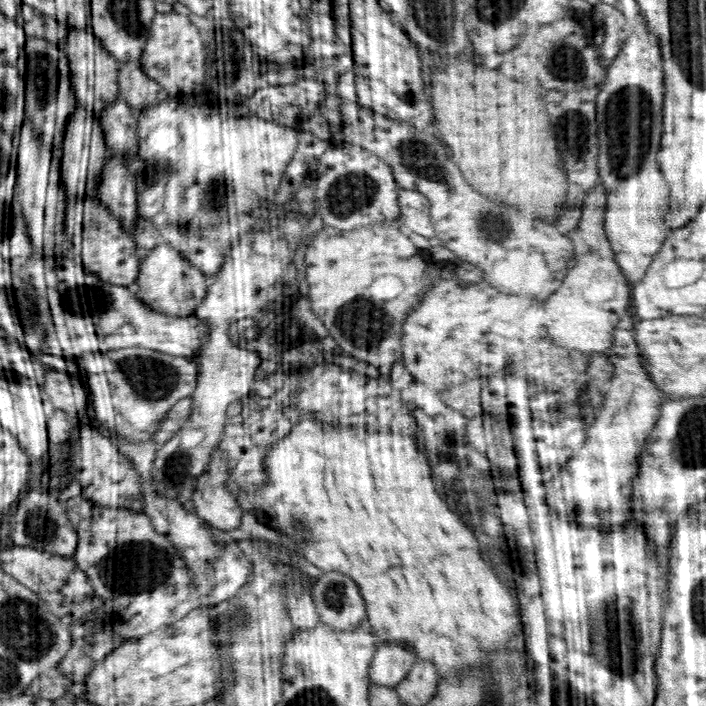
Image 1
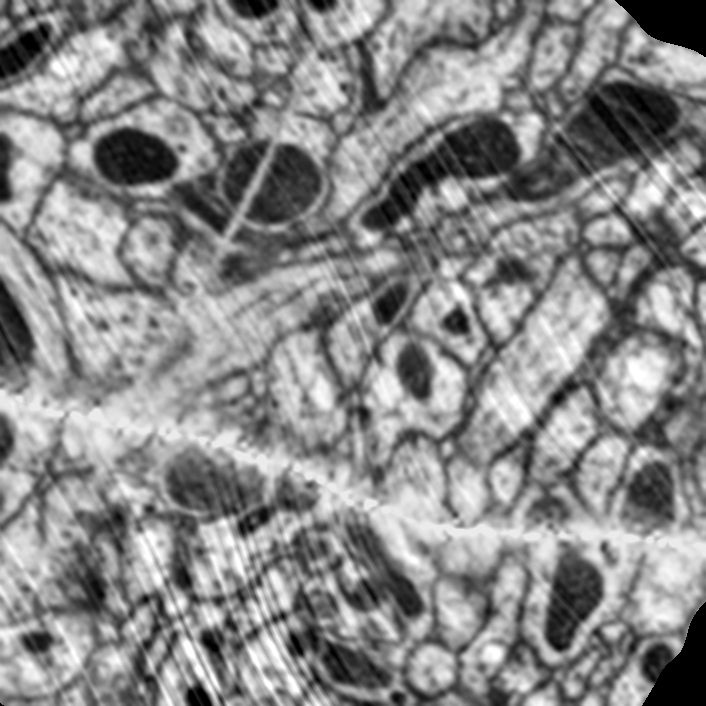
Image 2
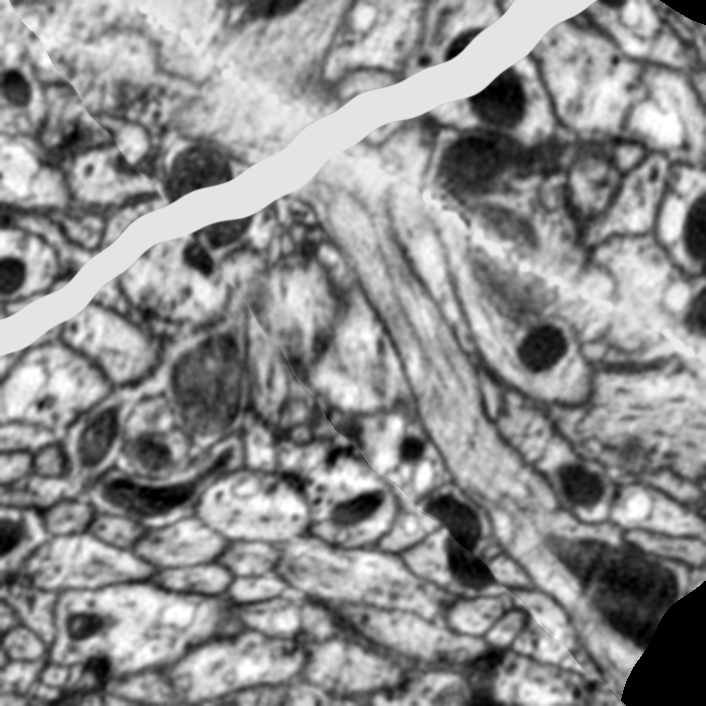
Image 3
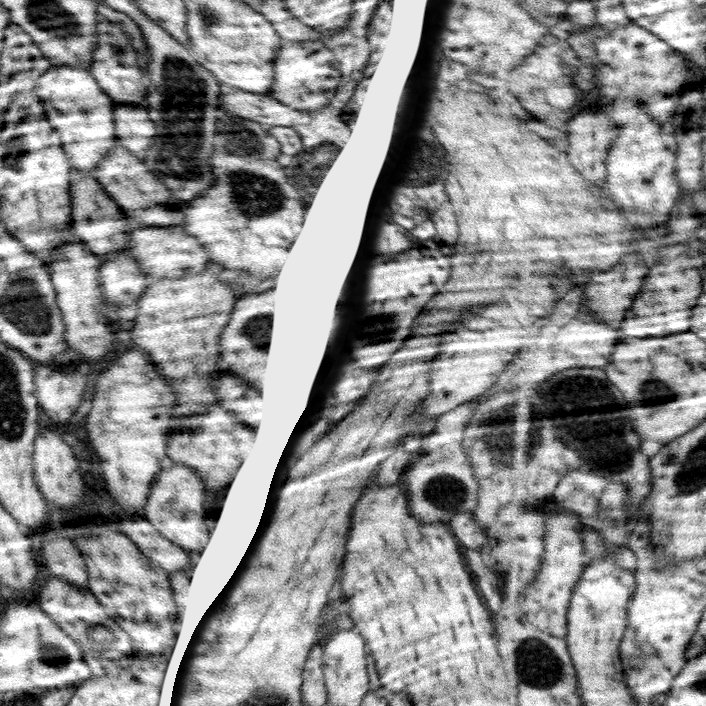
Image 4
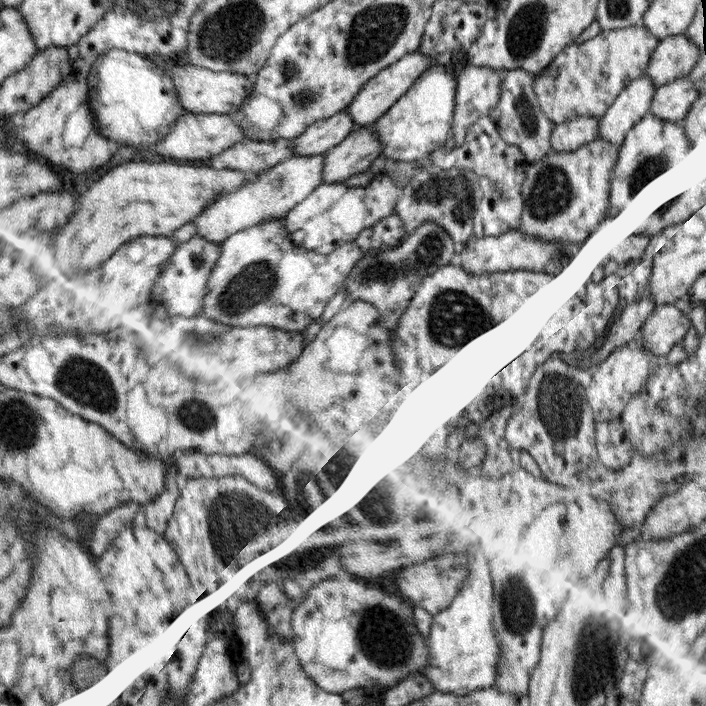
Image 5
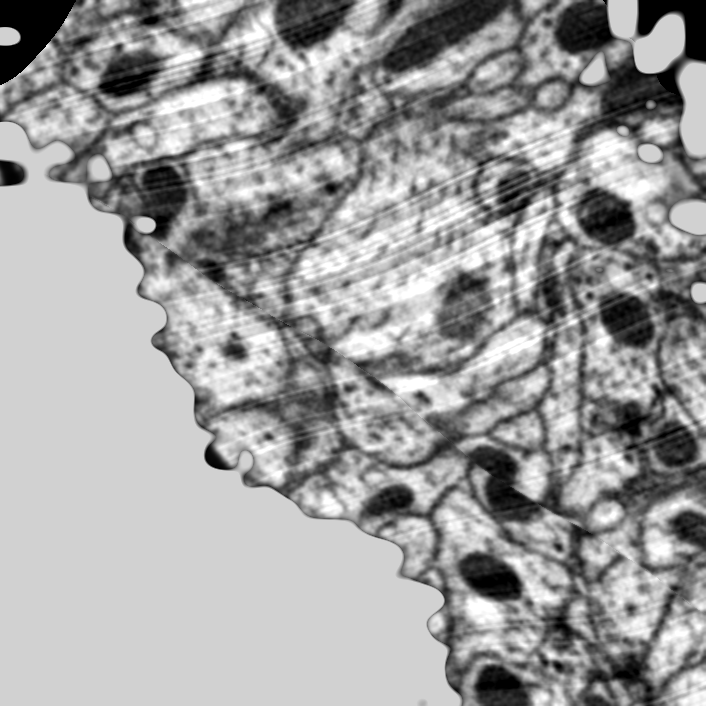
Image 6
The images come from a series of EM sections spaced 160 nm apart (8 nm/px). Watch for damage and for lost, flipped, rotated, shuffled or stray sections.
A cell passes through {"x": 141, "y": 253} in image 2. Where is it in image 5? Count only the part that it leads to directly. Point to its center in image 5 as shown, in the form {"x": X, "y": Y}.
{"x": 429, "y": 586}

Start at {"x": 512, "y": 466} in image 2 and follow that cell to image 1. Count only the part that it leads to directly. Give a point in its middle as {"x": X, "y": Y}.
{"x": 99, "y": 244}

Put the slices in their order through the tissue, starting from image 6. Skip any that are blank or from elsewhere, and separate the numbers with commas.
6, 1, 4, 3, 2, 5

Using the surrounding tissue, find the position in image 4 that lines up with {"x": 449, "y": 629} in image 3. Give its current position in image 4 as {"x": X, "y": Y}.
{"x": 153, "y": 504}

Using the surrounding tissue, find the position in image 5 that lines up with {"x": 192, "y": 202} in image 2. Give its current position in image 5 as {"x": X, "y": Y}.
{"x": 386, "y": 579}

